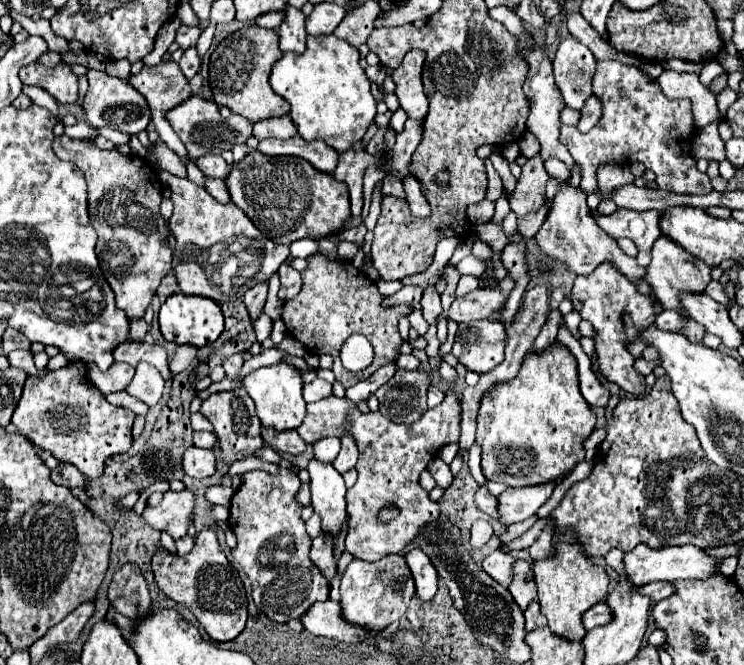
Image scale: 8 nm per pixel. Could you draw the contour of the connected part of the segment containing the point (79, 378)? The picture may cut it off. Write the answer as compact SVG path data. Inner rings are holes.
M79 360L41 378L29 376L19 406L11 418L17 432L31 444L51 452L61 462L77 466L89 478L101 476L109 456L123 454L131 448L133 420L135 414L131 410L109 404L105 396L91 386L85 374L85 364Z

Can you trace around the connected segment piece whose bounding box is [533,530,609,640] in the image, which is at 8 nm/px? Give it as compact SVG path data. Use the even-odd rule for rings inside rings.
M561 534L557 546L553 546L555 556L549 560L535 560L533 574L537 584L537 596L543 616L549 620L549 628L567 640L583 640L585 628L581 616L593 604L601 602L607 596L607 572L601 566L595 566L581 550L579 542L573 542L573 534Z

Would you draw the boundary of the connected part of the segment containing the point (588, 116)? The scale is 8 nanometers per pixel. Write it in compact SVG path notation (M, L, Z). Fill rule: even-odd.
M591 96L589 100L585 100L585 106L581 108L581 118L577 122L577 130L579 132L589 132L601 118L601 102Z

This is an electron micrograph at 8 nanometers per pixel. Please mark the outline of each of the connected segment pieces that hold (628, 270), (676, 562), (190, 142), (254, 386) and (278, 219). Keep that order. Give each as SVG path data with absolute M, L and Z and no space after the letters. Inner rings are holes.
M561 182L559 194L551 200L551 212L535 236L539 248L549 258L565 264L569 270L573 270L575 274L581 274L581 276L589 276L597 266L611 262L629 282L635 284L635 282L643 280L645 268L641 268L635 262L635 258L629 258L627 254L623 254L623 250L617 246L617 242L597 226L585 198L587 198L587 194L583 194L579 188L569 186L569 182Z
M639 544L631 552L625 552L627 578L637 586L643 586L643 584L653 582L653 580L675 582L675 580L685 580L685 578L709 578L709 574L715 574L719 570L721 562L723 562L723 558L713 558L697 546L649 548L645 544Z
M191 96L187 102L179 104L175 110L169 110L167 120L177 132L177 136L183 140L183 144L187 146L191 158L199 158L203 154L221 154L223 150L231 150L233 144L243 144L253 136L251 132L253 124L247 118L233 114L225 122L219 114L219 106L213 100L203 100L197 96Z
M279 362L275 366L259 368L259 370L251 372L249 376L245 376L245 390L255 402L261 426L275 428L277 432L293 430L293 428L301 426L301 422L305 418L305 400L301 396L301 386L303 386L303 382L301 382L297 368L283 364L283 362Z
M259 150L249 152L243 160L235 162L229 178L225 178L231 202L239 206L249 220L273 242L277 244L291 244L301 238L313 238L321 240L327 236L333 236L345 228L345 222L351 218L349 208L349 190L343 182L337 182L333 176L323 174L315 170L309 162L297 158L297 156L267 156Z

